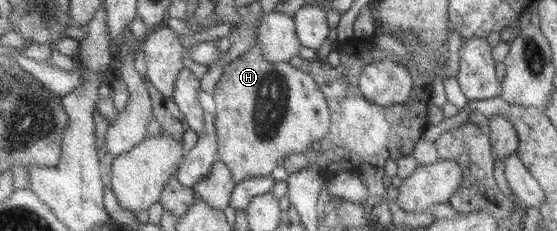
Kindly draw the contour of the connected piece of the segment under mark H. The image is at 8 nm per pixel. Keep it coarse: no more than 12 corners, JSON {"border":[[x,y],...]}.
{"border":[[257,42],[223,66],[220,161],[271,177],[330,133],[320,84]]}

